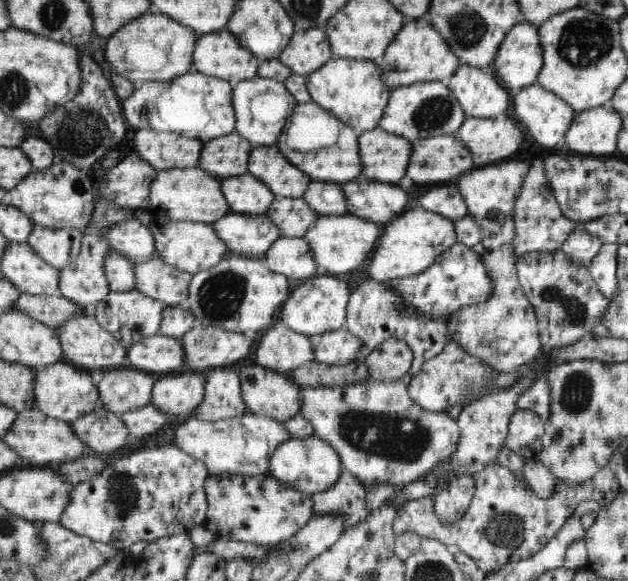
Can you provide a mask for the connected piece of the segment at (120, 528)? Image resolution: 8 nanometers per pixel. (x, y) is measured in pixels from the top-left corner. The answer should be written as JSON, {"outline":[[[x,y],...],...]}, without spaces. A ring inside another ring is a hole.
{"outline":[[[177,446],[141,449],[141,453],[131,457],[110,461],[100,475],[74,485],[59,523],[79,535],[111,544],[121,551],[137,542],[153,542],[188,532],[205,522],[207,477],[209,472],[205,464]]]}

